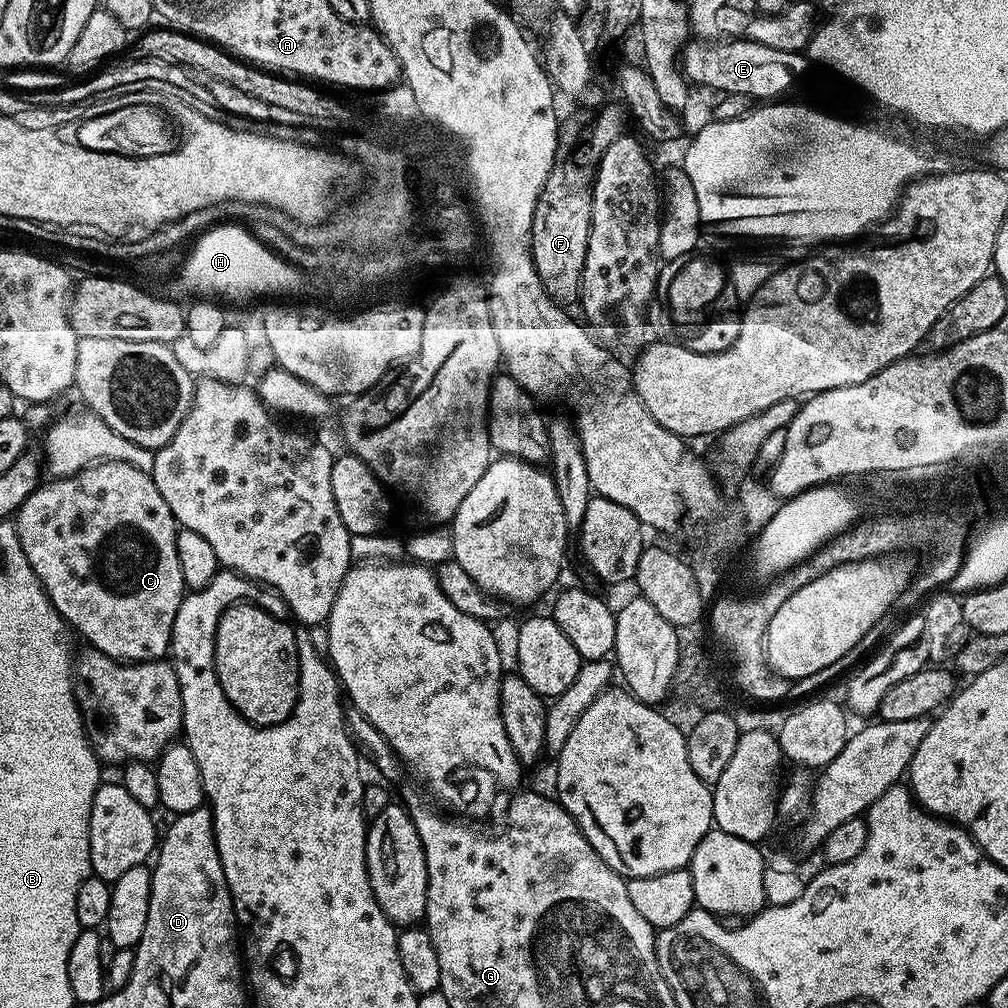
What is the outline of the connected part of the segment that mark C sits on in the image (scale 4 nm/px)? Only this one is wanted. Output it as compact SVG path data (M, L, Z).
M101 460L72 476L49 479L22 502L14 523L26 562L75 635L77 632L91 647L121 662L158 660L169 655L174 618L186 589L178 567L178 525L149 473L121 460Z

